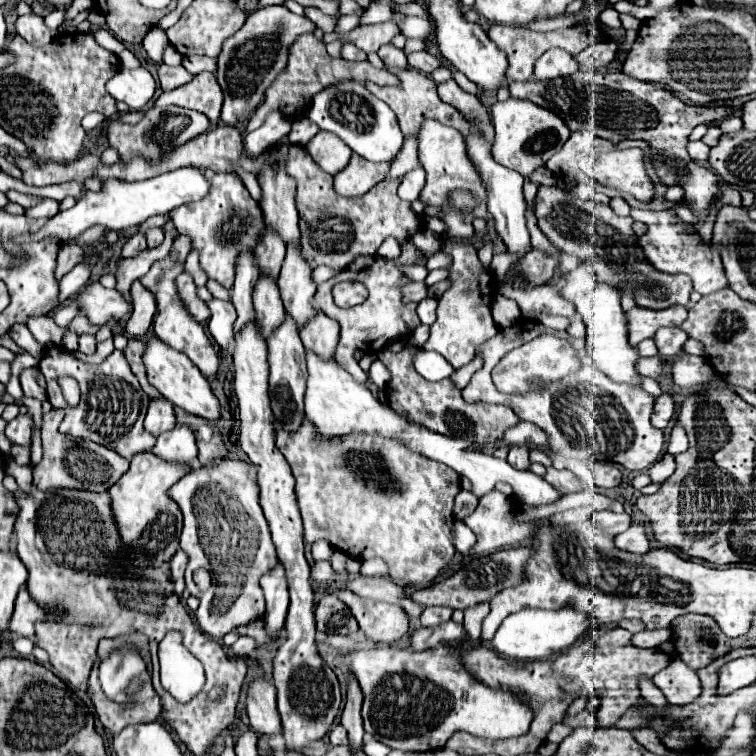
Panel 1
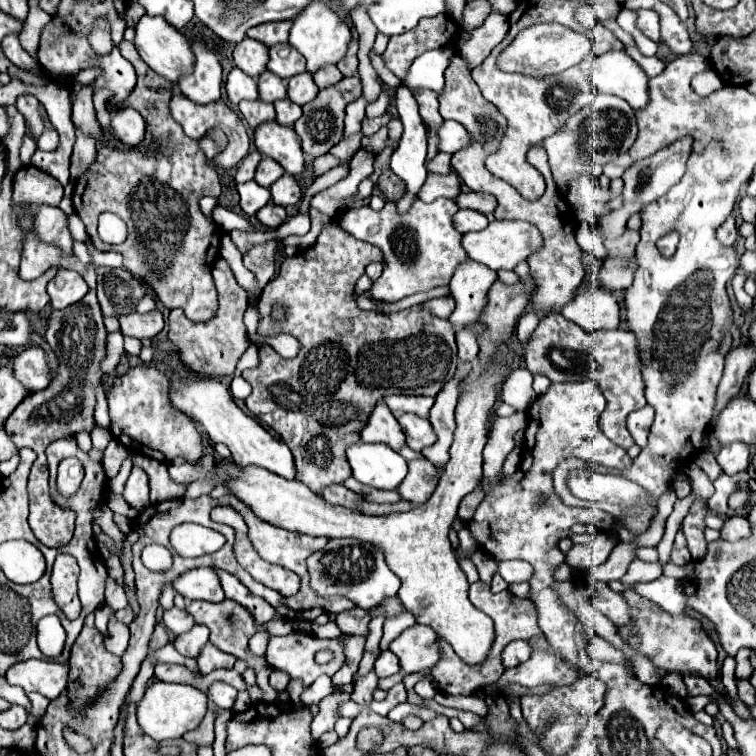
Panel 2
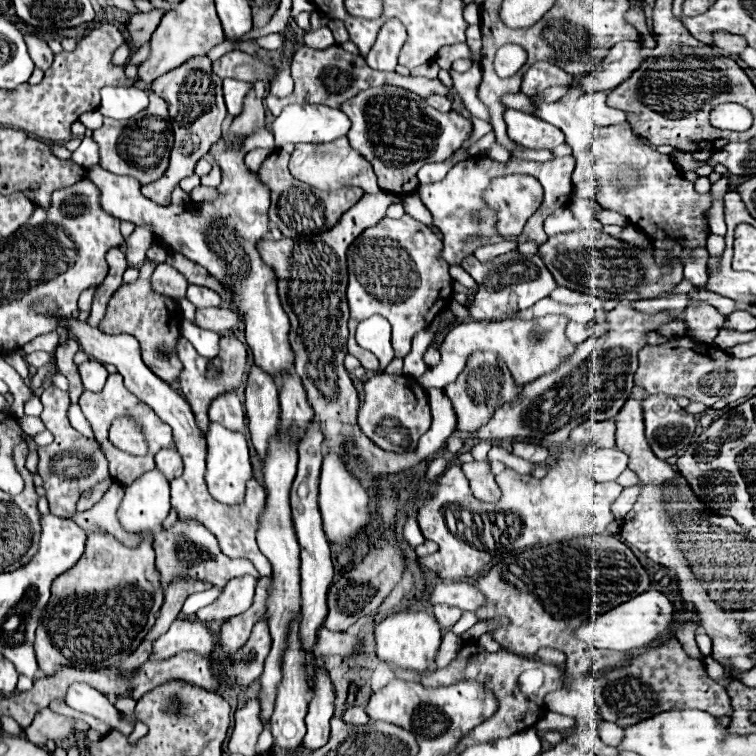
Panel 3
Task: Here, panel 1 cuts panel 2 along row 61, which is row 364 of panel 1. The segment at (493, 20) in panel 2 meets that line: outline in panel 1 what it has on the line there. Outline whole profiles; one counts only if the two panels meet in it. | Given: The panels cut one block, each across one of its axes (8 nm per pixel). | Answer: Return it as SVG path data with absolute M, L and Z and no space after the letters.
M474 356L474 360L472 360L472 362L468 362L466 366L458 368L458 370L454 370L454 374L450 376L450 378L452 378L452 382L454 382L458 388L464 388L464 386L470 382L472 374L474 374L476 370L480 370L480 366L482 366L482 364L484 364L484 362L482 362L482 358L480 358L480 356Z

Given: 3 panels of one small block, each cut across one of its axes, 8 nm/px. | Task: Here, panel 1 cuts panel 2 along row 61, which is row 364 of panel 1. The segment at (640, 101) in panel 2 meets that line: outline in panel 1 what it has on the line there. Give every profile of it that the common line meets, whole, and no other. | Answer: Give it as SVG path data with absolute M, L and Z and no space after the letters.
M580 264L578 268L570 270L564 276L564 286L560 294L576 306L576 312L582 314L584 324L586 324L586 348L590 356L594 358L594 364L598 370L602 370L606 376L610 376L616 382L626 382L632 386L640 386L640 374L634 368L636 352L630 348L626 340L626 320L624 312L620 308L620 292L616 286L604 284L596 280L592 270L588 266Z

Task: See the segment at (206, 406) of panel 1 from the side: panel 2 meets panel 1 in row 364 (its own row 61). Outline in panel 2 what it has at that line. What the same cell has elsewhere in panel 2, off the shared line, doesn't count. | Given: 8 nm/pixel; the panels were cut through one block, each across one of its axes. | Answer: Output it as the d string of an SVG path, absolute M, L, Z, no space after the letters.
M142 16L140 22L136 24L136 50L142 56L142 60L162 78L170 80L172 84L176 84L176 80L180 80L180 76L186 76L188 72L192 72L192 50L190 50L190 42L184 34L180 34L176 28L172 28L162 16Z

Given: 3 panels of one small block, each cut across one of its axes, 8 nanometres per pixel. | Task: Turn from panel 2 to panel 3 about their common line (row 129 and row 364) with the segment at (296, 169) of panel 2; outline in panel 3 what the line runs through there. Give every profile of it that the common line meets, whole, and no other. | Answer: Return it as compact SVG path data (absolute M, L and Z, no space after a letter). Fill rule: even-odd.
M224 138L214 142L208 156L212 162L220 166L222 182L216 188L218 198L210 202L194 202L184 206L158 206L140 194L140 182L132 176L116 176L100 166L88 168L88 180L92 180L102 196L102 208L114 218L132 222L136 226L150 224L154 234L172 248L174 252L184 254L194 264L204 266L226 290L230 290L230 302L234 310L244 316L246 326L246 342L254 352L254 362L274 378L280 378L284 368L294 366L294 352L288 342L288 316L280 304L278 296L278 276L274 270L262 260L256 250L256 242L264 240L268 234L268 206L270 206L270 190L258 178L258 174L250 172L244 164L244 144L230 144ZM114 190L124 190L124 194L116 194ZM130 190L138 190L138 194L130 194Z

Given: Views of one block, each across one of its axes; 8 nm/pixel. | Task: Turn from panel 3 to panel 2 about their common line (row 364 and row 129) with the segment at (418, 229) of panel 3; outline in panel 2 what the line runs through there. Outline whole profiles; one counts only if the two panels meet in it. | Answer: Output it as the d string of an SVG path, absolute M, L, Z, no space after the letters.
M384 114L384 116L374 118L374 120L364 118L364 120L362 120L362 134L364 134L364 136L370 136L370 134L378 132L378 130L380 130L384 124L388 124L388 122L390 122L390 114Z

